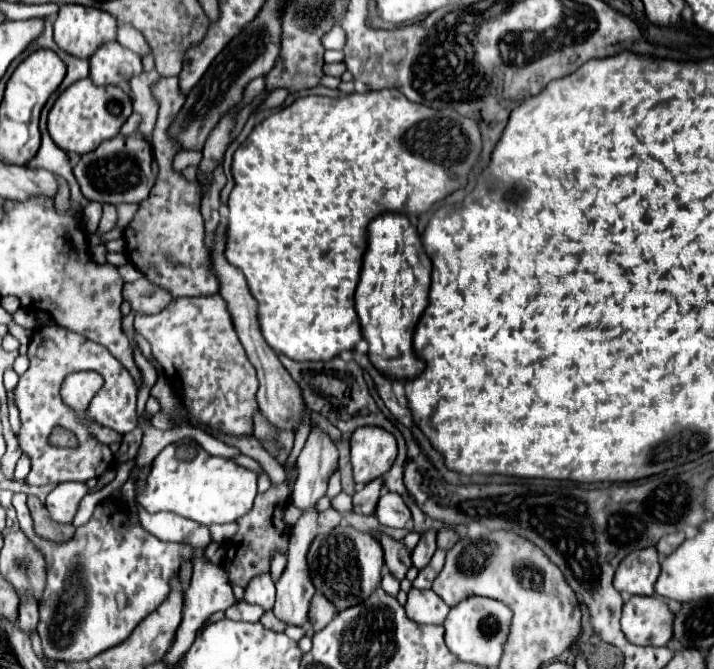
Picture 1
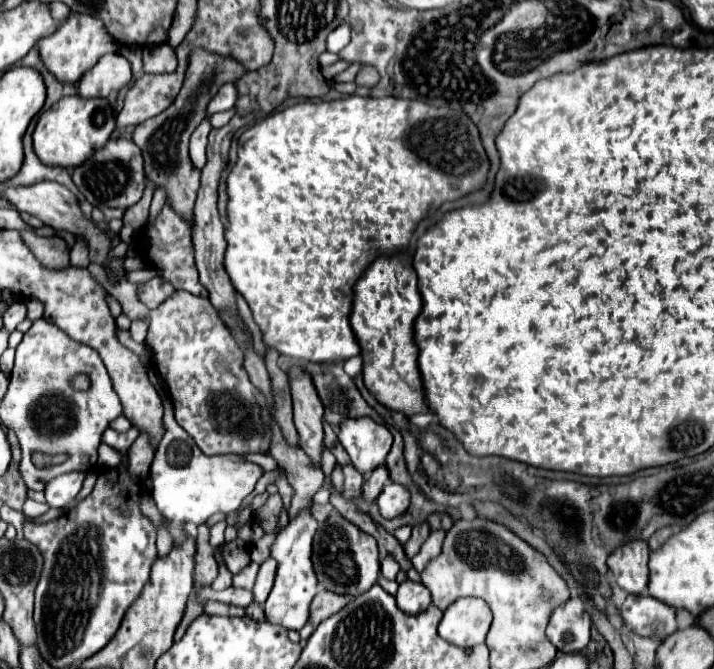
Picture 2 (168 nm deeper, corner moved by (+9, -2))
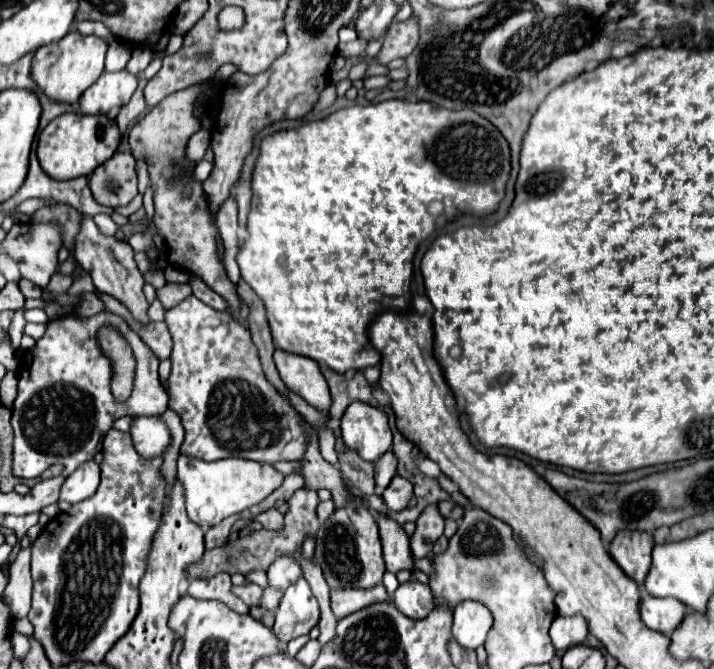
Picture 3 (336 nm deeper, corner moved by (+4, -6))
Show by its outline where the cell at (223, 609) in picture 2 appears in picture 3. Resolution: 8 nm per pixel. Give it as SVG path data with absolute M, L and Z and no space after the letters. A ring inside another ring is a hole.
M216 574L208 580L192 580L188 592L202 600L222 600L234 612L248 614L248 606L242 600L238 600L238 596L234 596L228 574Z

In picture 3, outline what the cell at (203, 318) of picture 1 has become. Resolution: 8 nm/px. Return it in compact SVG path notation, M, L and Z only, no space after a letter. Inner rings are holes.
M190 296L178 306L170 308L166 312L166 324L174 340L174 350L170 356L172 372L166 380L166 390L170 398L168 408L180 416L186 430L180 454L208 462L230 456L264 464L302 460L306 452L306 428L302 428L304 416L288 400L282 400L278 390L266 380L258 360L258 352L250 338L250 330L234 320L234 316L210 308L196 296Z

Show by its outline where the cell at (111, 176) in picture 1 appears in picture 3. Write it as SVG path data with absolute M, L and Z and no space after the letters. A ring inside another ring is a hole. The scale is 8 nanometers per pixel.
M116 152L108 162L90 174L90 190L98 204L108 208L126 206L138 194L134 156Z

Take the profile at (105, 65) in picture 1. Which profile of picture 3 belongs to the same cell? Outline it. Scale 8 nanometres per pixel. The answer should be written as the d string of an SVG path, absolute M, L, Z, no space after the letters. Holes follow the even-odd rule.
M104 72L94 86L90 86L84 96L80 98L80 112L82 114L108 114L114 108L124 106L134 90L138 80L126 72Z

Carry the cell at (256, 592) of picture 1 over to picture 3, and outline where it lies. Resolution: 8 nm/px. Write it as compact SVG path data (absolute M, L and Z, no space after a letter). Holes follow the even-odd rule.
M280 556L268 568L268 580L270 580L270 586L274 586L274 588L286 590L298 578L302 578L302 568L296 560L292 560L288 556Z

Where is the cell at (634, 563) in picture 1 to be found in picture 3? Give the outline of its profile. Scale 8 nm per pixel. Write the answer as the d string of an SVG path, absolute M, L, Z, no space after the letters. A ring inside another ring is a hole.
M622 530L610 542L610 554L616 564L644 588L644 578L652 564L652 534Z

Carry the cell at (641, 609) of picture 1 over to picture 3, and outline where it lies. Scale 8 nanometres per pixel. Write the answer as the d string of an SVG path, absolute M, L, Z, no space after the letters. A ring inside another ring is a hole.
M644 596L640 606L640 616L644 624L668 636L670 632L674 632L674 628L678 628L678 624L684 618L684 612L686 612L686 606L674 598Z

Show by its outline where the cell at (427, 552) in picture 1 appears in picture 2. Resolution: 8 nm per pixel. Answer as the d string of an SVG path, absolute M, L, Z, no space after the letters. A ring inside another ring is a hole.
M427 522L413 526L413 534L411 534L411 538L409 538L409 542L403 546L403 548L405 548L405 554L407 554L409 560L411 560L411 558L421 550L423 542L429 538L429 532L431 532L431 530L429 530Z

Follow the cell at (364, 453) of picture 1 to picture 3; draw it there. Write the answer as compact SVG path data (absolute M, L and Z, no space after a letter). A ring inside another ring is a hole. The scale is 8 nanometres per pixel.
M350 404L342 416L342 440L364 460L378 460L392 446L388 416L370 404Z

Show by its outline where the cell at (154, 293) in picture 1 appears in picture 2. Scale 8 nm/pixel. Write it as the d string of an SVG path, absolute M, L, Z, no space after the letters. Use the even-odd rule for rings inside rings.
M155 276L155 278L151 278L149 282L141 284L139 290L137 290L141 302L143 302L147 308L157 308L157 306L159 306L163 300L167 300L173 292L175 292L173 286L171 286L169 282L165 282L163 278L159 278L159 276Z

